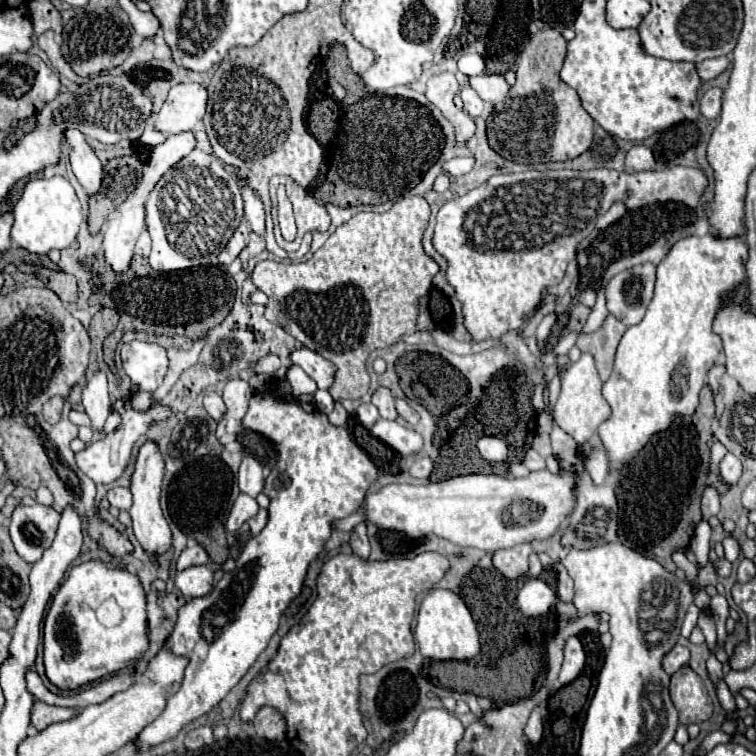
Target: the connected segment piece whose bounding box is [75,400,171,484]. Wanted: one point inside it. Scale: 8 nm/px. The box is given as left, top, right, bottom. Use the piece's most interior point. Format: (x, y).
(104, 461)

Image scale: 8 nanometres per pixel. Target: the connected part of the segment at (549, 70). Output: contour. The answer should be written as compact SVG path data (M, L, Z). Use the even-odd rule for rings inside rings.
M555 28L537 32L519 54L517 82L511 88L503 110L497 110L487 122L489 144L503 158L519 164L539 164L571 160L589 150L595 122L585 112L577 92L559 78L565 54L567 42Z

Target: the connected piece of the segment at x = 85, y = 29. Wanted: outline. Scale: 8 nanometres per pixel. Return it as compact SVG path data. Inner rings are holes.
M85 10L85 14L77 14L63 28L63 46L61 46L63 56L75 74L95 76L99 72L111 70L125 62L125 58L131 52L129 34L131 34L129 26L117 14L107 12L107 16L105 16L101 12Z

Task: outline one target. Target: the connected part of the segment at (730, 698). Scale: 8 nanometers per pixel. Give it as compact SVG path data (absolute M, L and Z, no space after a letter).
M724 680L718 682L716 693L722 708L727 712L737 711L734 696L731 694Z

